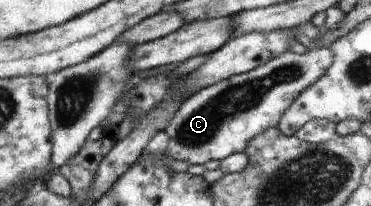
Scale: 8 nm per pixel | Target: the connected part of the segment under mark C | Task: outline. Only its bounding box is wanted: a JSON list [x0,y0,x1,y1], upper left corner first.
[165,47,333,165]

